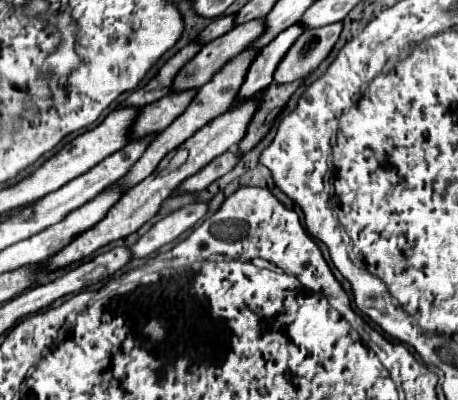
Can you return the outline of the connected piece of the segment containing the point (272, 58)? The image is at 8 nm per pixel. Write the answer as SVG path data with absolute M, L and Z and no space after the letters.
M295 23L293 27L285 29L283 33L279 33L265 49L259 51L259 55L253 59L247 77L237 93L235 103L239 101L247 101L253 99L255 95L259 95L263 89L267 89L273 81L273 73L279 65L279 61L285 57L287 49L293 45L293 41L303 33L301 23Z

